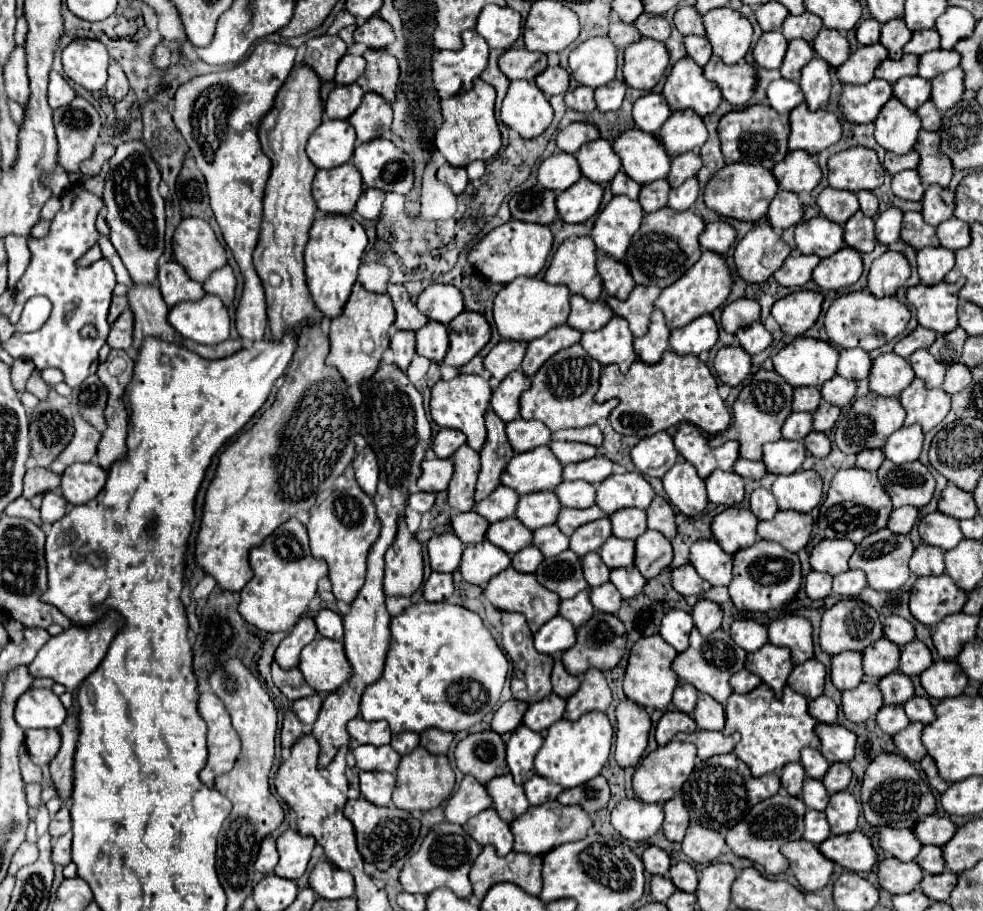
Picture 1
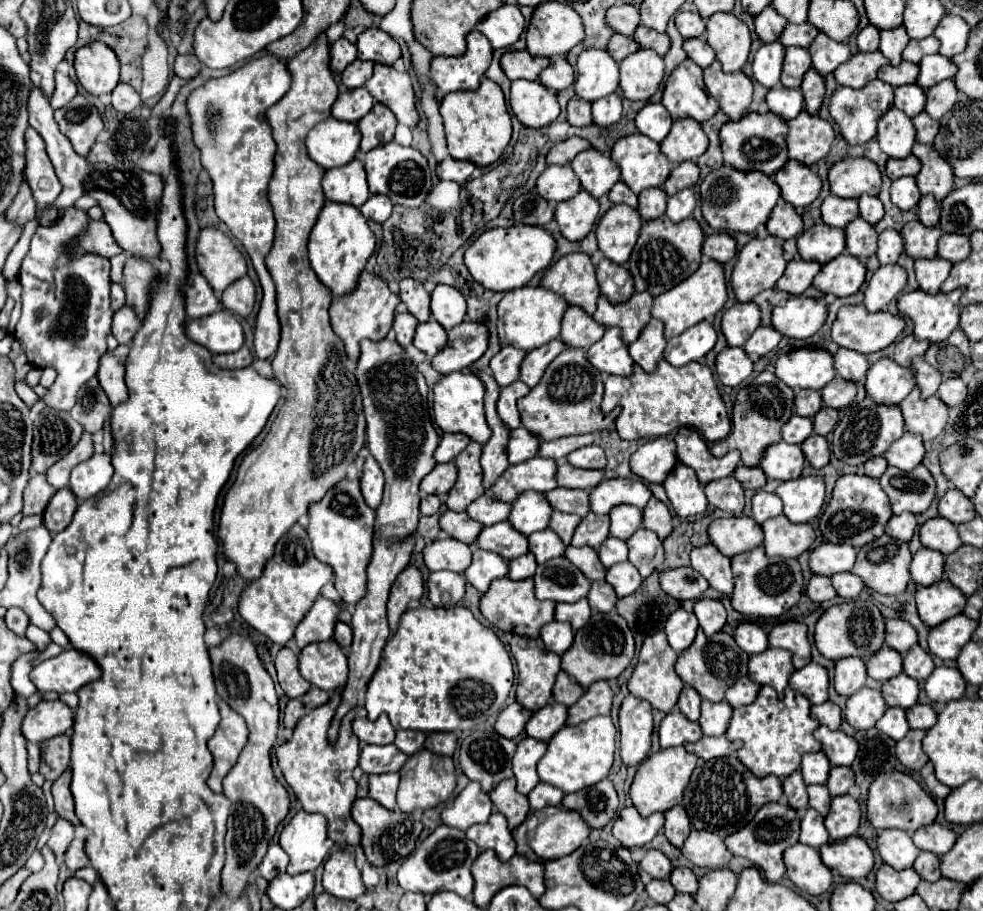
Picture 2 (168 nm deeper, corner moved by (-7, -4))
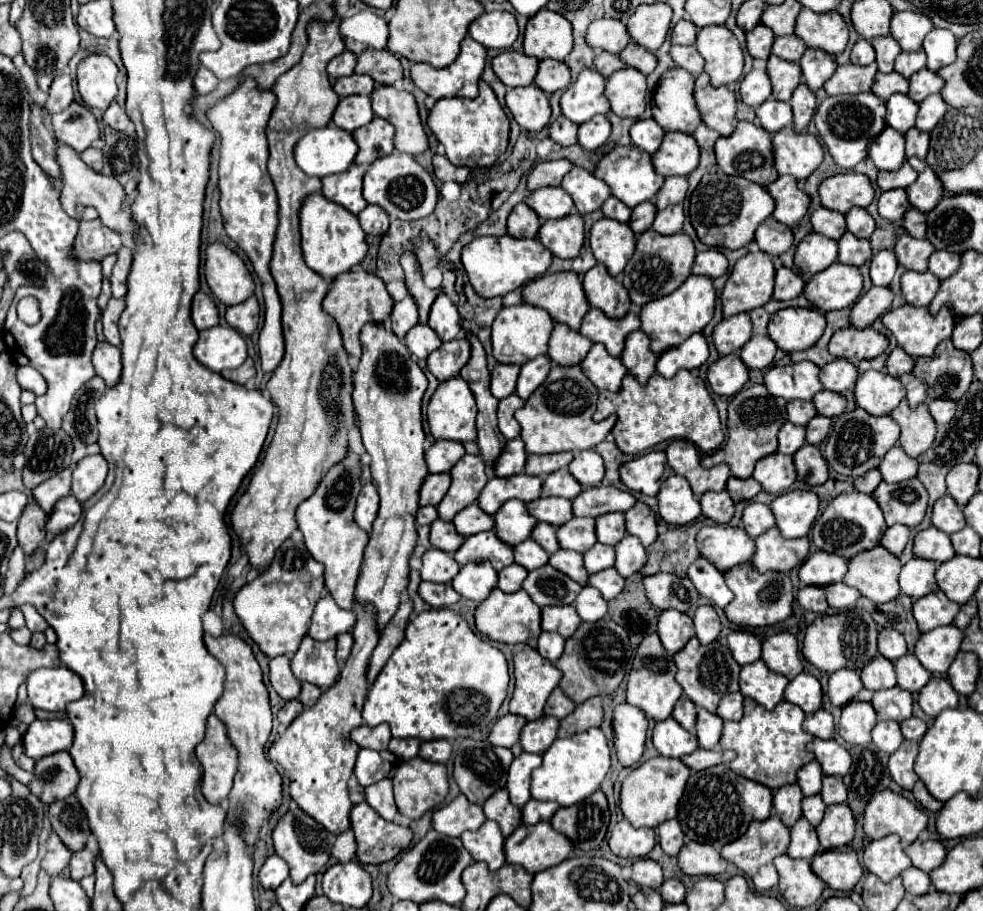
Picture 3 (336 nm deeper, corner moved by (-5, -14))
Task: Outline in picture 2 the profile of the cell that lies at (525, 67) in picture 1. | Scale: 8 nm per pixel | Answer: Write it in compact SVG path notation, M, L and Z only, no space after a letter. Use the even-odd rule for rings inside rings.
M527 50L521 52L505 52L501 58L501 68L509 80L537 80L539 72L547 68L549 58L535 58Z

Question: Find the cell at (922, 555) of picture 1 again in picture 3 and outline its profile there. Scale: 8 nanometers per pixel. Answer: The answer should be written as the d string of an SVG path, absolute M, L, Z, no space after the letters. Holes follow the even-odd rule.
M913 558L909 560L899 574L899 586L901 590L911 596L913 600L935 592L937 590L937 582L935 582L935 570L937 570L937 562L931 560L921 560L921 558Z

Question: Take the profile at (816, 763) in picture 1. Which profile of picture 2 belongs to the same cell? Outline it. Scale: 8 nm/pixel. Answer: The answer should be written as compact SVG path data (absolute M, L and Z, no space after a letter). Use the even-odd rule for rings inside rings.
M813 752L803 756L801 774L805 784L825 784L829 770L831 770L831 764L823 752Z

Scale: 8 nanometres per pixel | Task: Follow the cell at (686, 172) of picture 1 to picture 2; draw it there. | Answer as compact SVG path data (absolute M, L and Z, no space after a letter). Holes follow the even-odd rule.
M681 162L679 166L675 166L665 182L665 192L669 196L673 196L675 192L683 190L683 188L693 188L699 180L699 166L695 162Z

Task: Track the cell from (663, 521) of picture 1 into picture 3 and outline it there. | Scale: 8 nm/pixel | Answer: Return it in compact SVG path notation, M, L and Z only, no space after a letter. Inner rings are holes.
M637 502L633 508L625 512L625 526L627 526L627 532L631 536L637 536L643 546L653 544L653 540L657 538L655 512L643 502Z

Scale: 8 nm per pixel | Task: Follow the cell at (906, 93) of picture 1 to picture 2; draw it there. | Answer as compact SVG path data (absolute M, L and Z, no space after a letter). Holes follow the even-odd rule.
M903 84L895 88L895 106L903 110L909 118L923 112L925 104L927 104L927 92L919 88L919 84Z

